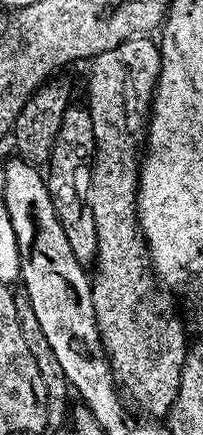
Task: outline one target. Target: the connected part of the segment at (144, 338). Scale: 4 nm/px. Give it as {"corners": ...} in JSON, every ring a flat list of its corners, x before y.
{"corners":[[151,37,132,38,128,42,118,44,118,48,110,48,110,52,102,52,91,59,90,66,92,75,88,78,86,109,90,112,90,120,94,124,96,151,90,176,88,207,94,216,94,232,98,232,94,263,96,274,94,270,90,278,94,316,98,324,100,342,112,364,112,376,116,379,119,393,129,403,132,401,142,413,148,414,144,416,168,416,171,415,172,406,179,396,180,372,186,365,184,332,180,328,179,320,172,315,167,300,163,298,165,295,154,281,148,243,140,232,140,222,136,218,136,193,140,187,142,147,146,142,152,98,156,95,160,75,160,48]]}

